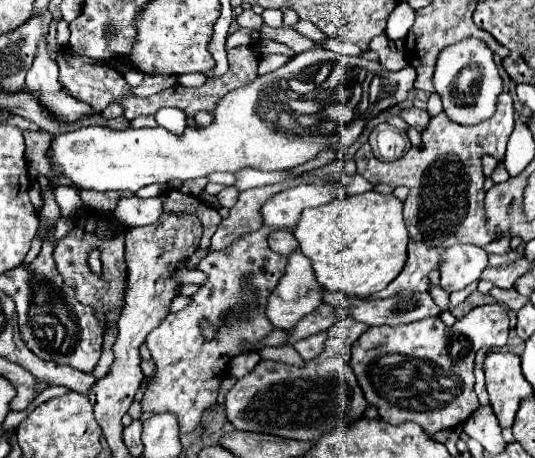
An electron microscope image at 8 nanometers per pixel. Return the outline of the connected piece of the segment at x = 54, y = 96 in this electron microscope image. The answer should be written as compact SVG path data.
M45 41L39 43L37 57L33 67L27 73L25 89L31 97L39 101L41 107L57 121L57 123L81 123L85 117L93 117L95 111L91 105L77 101L75 97L67 95L65 89L57 81L57 63L49 59Z

